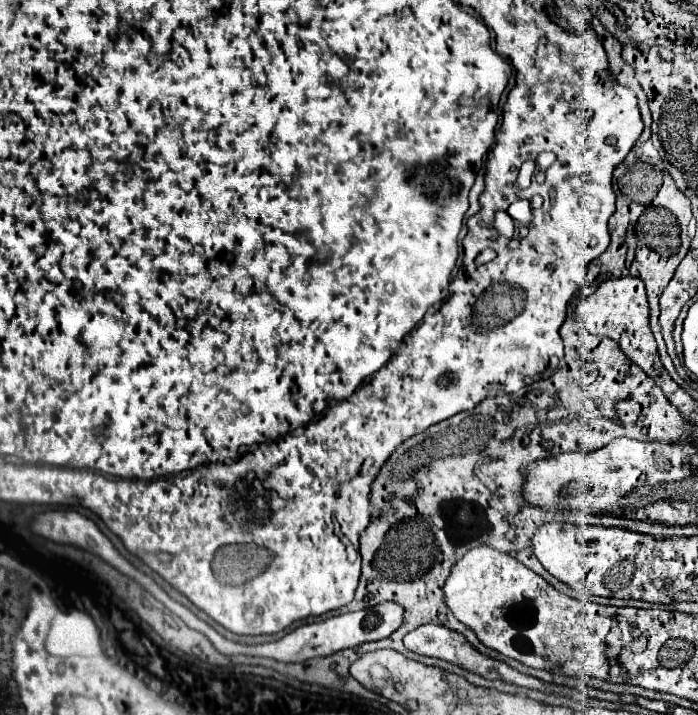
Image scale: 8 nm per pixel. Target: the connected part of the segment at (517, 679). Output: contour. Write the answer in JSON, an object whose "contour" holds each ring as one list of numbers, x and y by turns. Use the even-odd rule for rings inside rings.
{"contour":[[421,625,417,627,415,631,407,633,405,639,403,639,405,647,409,651,415,651,419,655,429,655,429,657,439,657,439,659,445,659,445,661,451,661,451,663,457,663,461,665,463,669,469,669,477,675,483,675,487,679,501,679,501,681,507,681,507,683,515,683,515,685,523,685,523,687,531,687,531,689,539,689,539,691,549,691,547,683,531,677,531,675,523,675,519,673,517,669,509,667,505,661,497,661,497,659,491,659,483,653,479,653,467,639,463,633,457,633,449,627,443,627,443,625]]}

